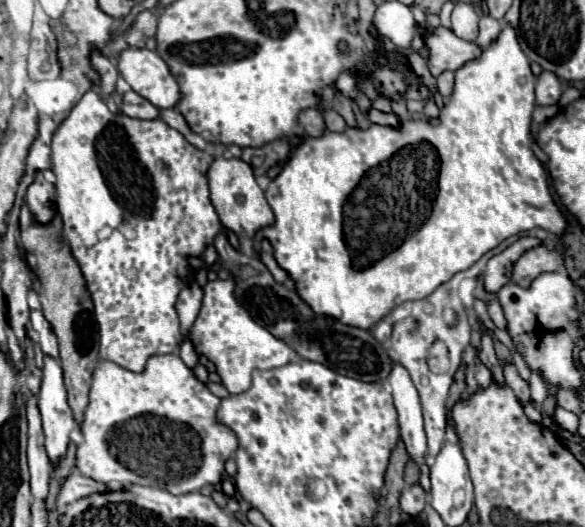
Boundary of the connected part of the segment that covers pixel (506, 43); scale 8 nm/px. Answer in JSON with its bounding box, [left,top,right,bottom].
[258,25,566,329]

